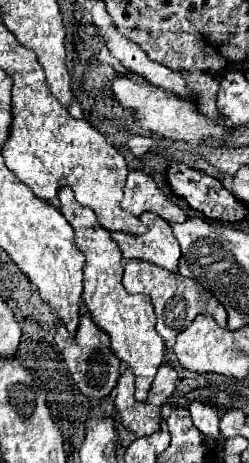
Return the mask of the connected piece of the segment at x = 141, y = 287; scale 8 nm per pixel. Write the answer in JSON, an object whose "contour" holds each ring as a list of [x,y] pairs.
{"contour":[[[131,259],[125,265],[123,285],[129,293],[145,293],[151,297],[153,307],[155,307],[155,317],[157,317],[157,333],[165,339],[167,345],[173,345],[175,337],[181,331],[185,331],[199,313],[207,313],[207,315],[215,317],[215,321],[221,327],[227,327],[227,313],[225,313],[223,305],[209,291],[205,291],[195,279],[181,277],[179,273],[161,269],[143,259]]]}

